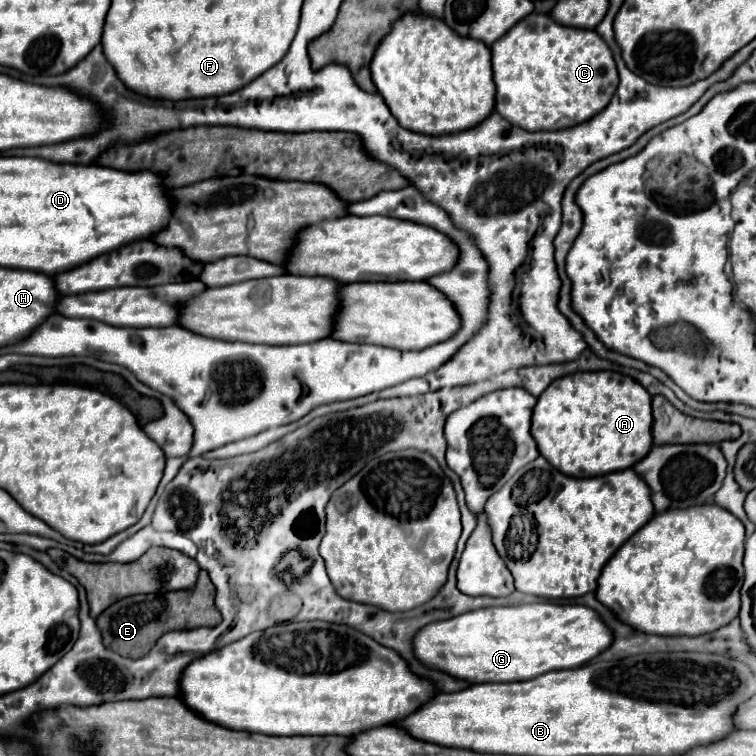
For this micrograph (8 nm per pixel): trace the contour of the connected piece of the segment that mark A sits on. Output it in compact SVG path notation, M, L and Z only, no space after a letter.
M616 371L574 373L556 379L538 397L532 437L542 457L570 477L596 477L630 469L652 447L652 407L648 391Z

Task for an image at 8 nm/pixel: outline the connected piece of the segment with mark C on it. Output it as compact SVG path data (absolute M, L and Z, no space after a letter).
M532 11L492 43L496 111L526 131L554 131L578 125L604 109L616 87L618 71L606 41L592 29L552 23L548 13Z

